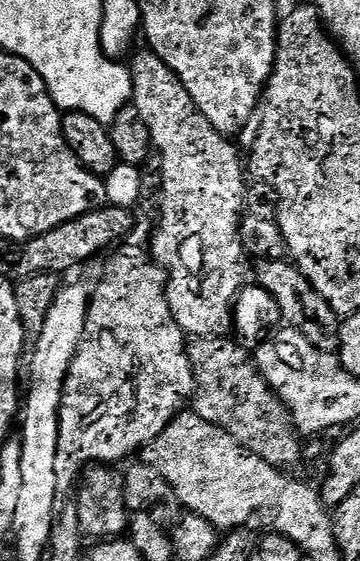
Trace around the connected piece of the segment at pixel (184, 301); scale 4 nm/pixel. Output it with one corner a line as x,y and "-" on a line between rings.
142,49
135,55
128,69
133,81
132,102
136,106
137,117
147,125
152,150
161,158
162,165
173,167
173,179
165,179
161,183
161,216
157,219
151,246
153,262
165,272
165,296
179,329
189,337
221,337
230,330
233,300
246,282
247,256
241,247
238,222
245,211
247,171
242,156
240,159
236,149
229,144
232,142
220,135
203,117
176,73
154,51

